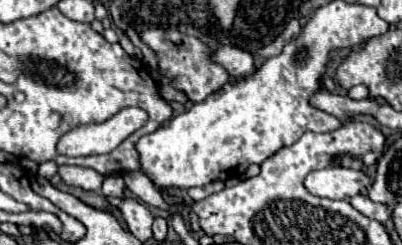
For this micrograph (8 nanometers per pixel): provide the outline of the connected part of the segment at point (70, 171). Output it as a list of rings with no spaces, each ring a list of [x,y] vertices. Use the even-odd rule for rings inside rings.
[[[61,165],[59,175],[67,185],[75,185],[87,191],[101,191],[103,175],[89,167],[77,167],[77,165]]]

